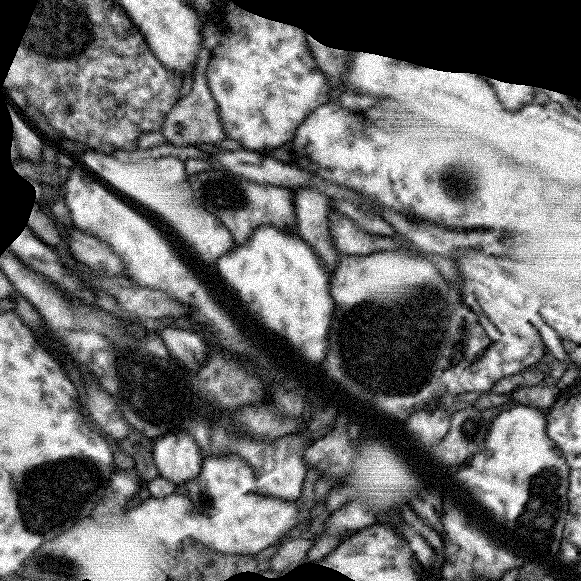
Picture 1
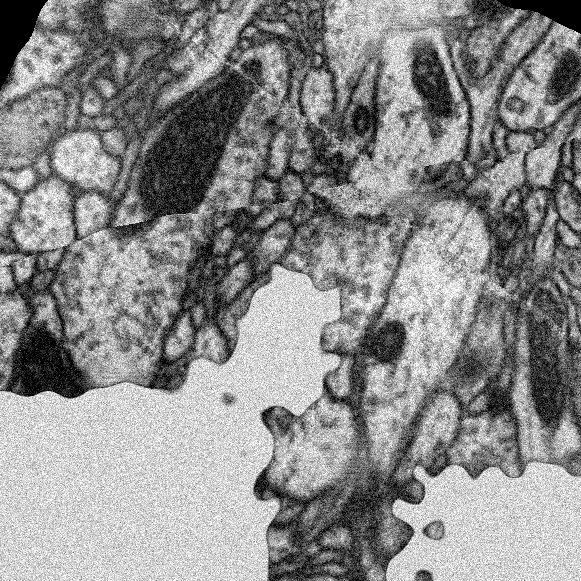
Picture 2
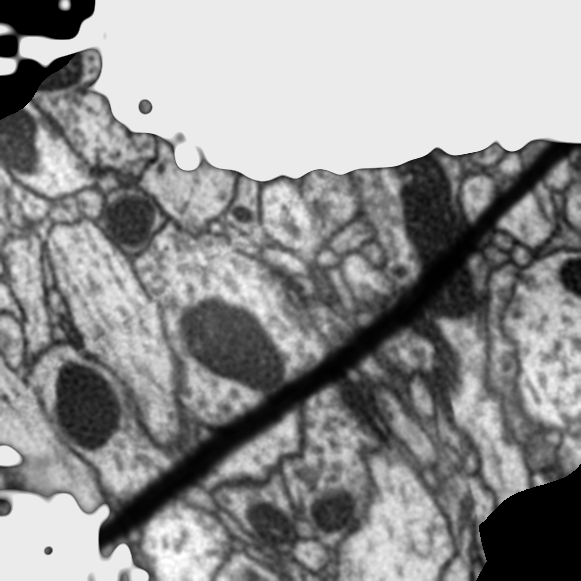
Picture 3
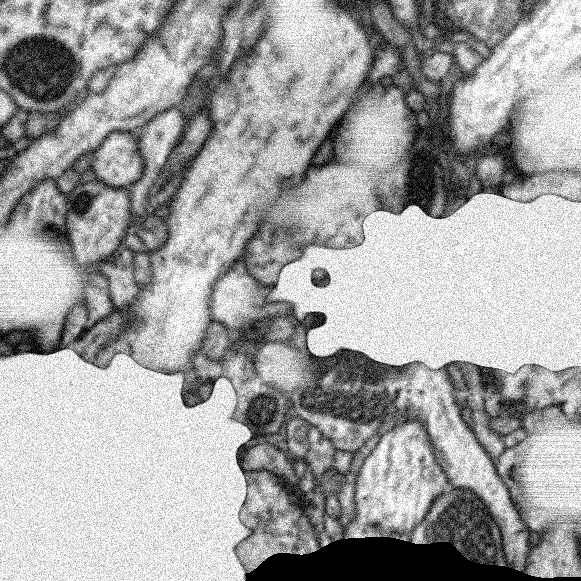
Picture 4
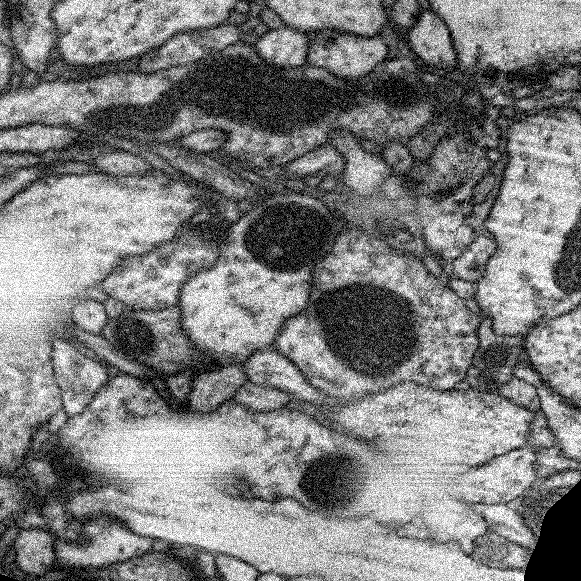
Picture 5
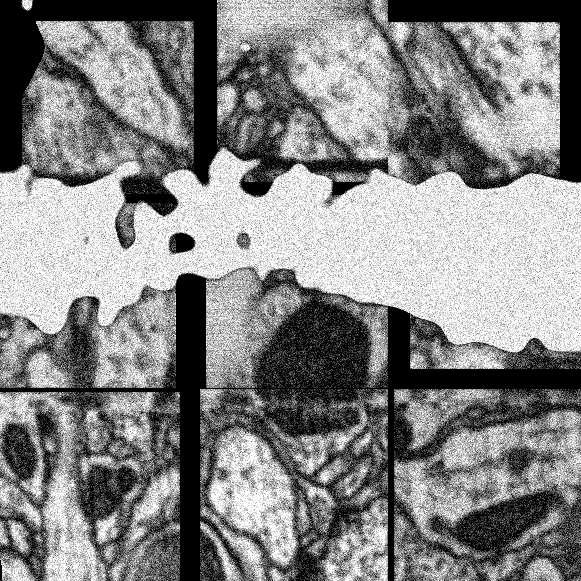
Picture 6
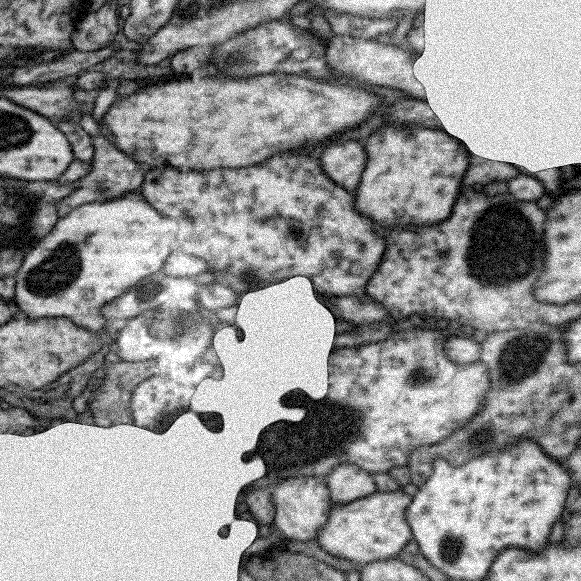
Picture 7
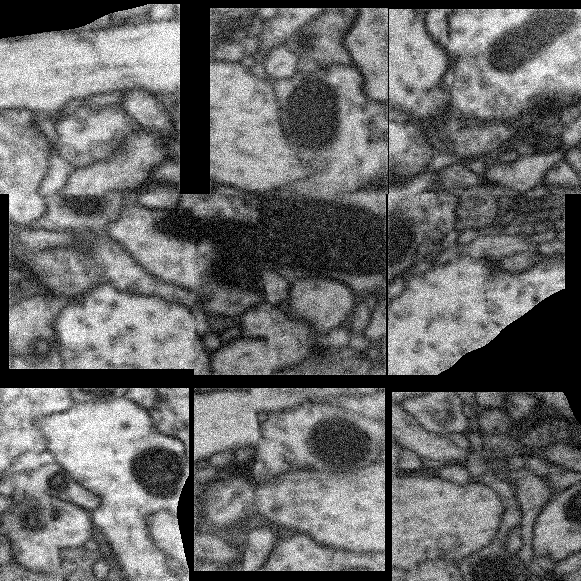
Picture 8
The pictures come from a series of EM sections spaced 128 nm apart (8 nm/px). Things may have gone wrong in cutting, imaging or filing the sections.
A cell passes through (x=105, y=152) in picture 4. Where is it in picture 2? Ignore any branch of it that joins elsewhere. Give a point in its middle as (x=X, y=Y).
(x=93, y=214)

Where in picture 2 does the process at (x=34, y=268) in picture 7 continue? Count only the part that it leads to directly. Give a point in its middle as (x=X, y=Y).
(x=423, y=119)

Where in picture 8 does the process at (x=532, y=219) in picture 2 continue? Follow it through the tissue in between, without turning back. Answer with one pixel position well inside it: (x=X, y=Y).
(x=534, y=490)

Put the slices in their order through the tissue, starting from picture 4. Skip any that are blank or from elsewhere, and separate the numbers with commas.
4, 6, 1, 5, 3, 8, 7, 2

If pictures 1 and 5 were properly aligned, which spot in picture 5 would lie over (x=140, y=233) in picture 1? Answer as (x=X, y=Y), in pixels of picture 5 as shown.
(x=109, y=202)

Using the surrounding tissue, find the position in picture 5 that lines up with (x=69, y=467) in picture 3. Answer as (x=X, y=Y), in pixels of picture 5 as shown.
(x=291, y=519)

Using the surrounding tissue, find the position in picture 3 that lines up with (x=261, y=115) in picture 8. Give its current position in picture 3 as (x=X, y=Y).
(x=373, y=558)

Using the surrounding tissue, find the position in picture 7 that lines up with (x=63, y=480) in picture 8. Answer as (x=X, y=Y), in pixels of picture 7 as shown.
(x=147, y=289)

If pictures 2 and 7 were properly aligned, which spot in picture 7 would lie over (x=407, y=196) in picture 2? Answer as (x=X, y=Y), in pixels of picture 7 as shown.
(x=158, y=187)

